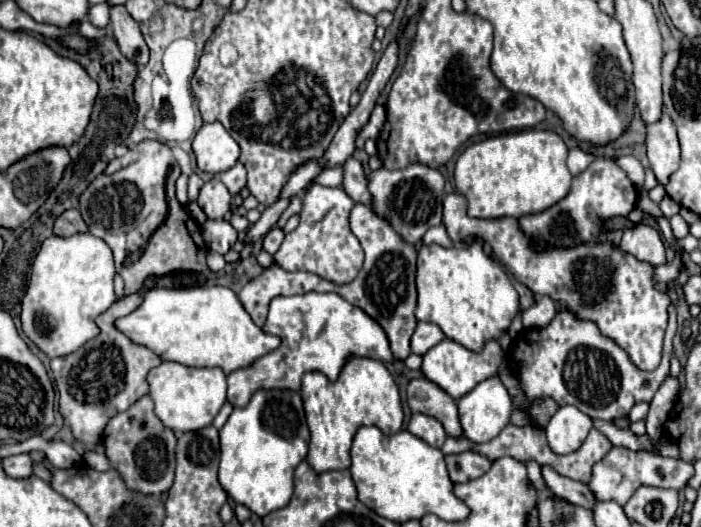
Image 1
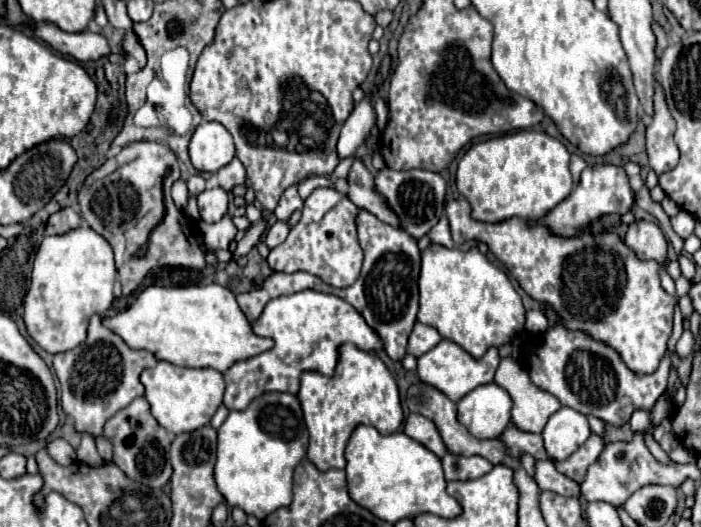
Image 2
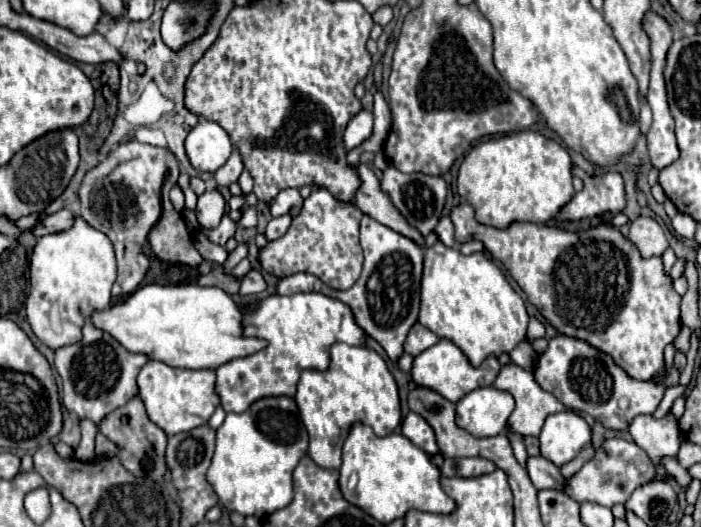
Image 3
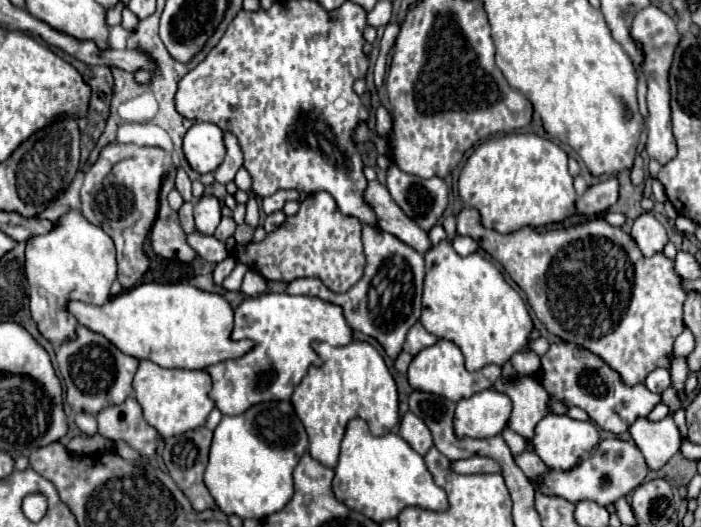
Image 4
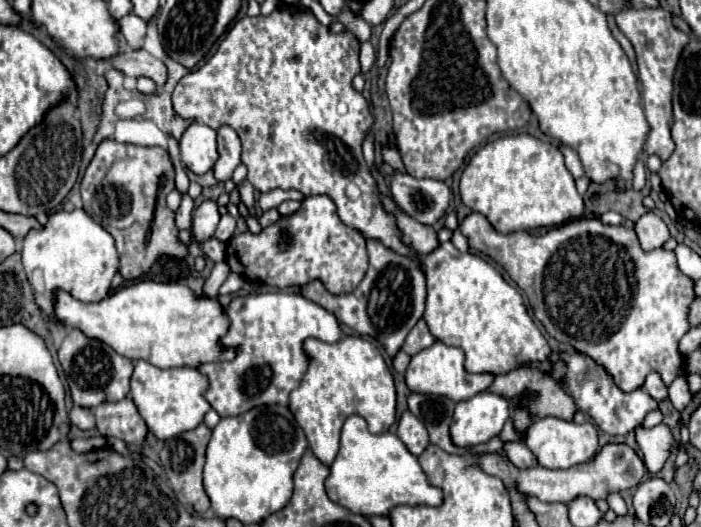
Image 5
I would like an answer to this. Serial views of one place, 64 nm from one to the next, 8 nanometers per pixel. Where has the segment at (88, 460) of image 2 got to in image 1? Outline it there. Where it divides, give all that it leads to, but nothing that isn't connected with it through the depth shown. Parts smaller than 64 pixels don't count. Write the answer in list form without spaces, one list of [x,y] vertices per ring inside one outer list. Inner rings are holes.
[[[86,452],[86,454],[84,454],[84,460],[86,460],[94,470],[98,470],[98,472],[106,472],[106,470],[110,468],[108,458],[106,458],[104,454],[98,454],[98,452]]]

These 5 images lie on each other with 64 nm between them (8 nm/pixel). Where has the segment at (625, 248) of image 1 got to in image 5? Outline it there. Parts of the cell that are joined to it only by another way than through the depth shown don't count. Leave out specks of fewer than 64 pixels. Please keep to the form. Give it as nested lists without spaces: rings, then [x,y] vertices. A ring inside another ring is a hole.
[[[646,212],[644,216],[640,216],[634,230],[644,252],[662,248],[662,244],[670,238],[666,224],[654,212]]]

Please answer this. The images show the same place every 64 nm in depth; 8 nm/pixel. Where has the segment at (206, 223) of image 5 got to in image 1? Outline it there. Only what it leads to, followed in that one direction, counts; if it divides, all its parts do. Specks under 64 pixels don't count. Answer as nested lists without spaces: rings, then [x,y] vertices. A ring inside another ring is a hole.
[[[212,178],[210,182],[206,182],[198,196],[198,206],[212,220],[224,218],[230,212],[230,202],[232,202],[232,196],[230,196],[228,188],[218,178]]]

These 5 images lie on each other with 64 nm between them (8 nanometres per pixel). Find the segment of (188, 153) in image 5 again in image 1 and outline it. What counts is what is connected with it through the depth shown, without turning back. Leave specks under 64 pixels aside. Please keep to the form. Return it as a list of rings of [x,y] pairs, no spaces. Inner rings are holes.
[[[218,120],[204,124],[198,130],[192,148],[196,152],[198,168],[210,174],[222,174],[230,170],[240,158],[240,144]]]

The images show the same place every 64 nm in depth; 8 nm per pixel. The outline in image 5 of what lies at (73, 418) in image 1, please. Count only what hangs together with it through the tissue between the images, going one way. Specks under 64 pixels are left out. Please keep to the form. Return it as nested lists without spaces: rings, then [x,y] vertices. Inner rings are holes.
[[[68,328],[64,342],[58,350],[58,360],[70,386],[70,396],[76,406],[96,408],[102,402],[118,402],[130,392],[130,376],[134,372],[132,360],[120,356],[108,344],[96,338],[88,338],[78,328]]]

